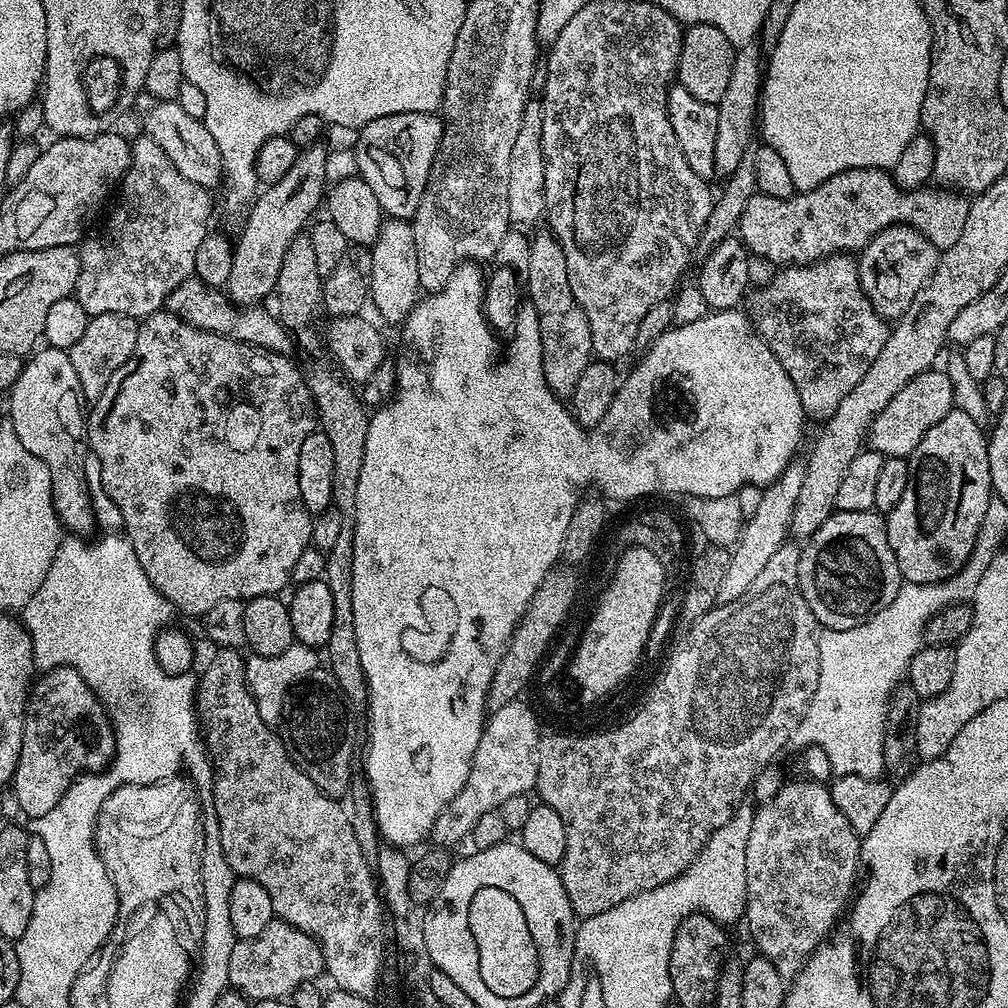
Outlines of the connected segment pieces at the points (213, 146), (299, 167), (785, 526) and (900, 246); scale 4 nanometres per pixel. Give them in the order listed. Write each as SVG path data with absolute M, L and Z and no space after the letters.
M161 100L151 106L153 108L149 110L148 117L144 120L143 131L150 138L154 138L158 146L162 146L166 158L170 158L170 162L178 166L178 174L209 190L221 187L224 178L222 154L218 154L218 142L214 142L203 120L190 118L190 114L186 114L186 110L182 110L182 106L175 100Z
M317 142L297 151L294 166L290 166L290 170L286 170L286 174L282 174L278 182L267 185L263 189L265 192L261 191L251 201L247 209L249 212L244 222L244 230L240 237L235 237L232 250L232 265L226 295L231 298L233 304L256 306L267 301L264 299L267 296L269 299L275 293L278 270L282 270L282 258L286 255L290 242L294 242L294 238L300 236L309 221L317 215L316 207L319 204L321 207L330 184L326 174L329 149L323 148L322 145L323 143Z
M793 462L773 484L767 485L762 494L762 502L754 514L747 517L744 522L744 531L741 532L735 544L730 549L730 566L726 566L726 575L722 578L722 587L718 589L718 601L721 604L729 604L754 583L754 578L766 570L766 562L778 554L778 550L789 539L792 527L792 515L794 514L794 502L798 502L798 493L802 490L802 478L804 477L804 464Z
M891 224L890 227L882 230L874 237L859 253L858 267L862 290L868 296L868 300L872 303L872 307L875 308L877 314L883 316L889 322L895 321L901 316L934 274L941 255L941 249L935 248L919 230L911 228L908 224Z

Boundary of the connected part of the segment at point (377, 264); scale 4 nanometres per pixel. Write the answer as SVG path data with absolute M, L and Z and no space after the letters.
M388 218L380 225L378 238L370 245L374 274L370 274L370 304L388 324L403 325L404 319L422 299L418 278L418 249L414 247L414 230L406 220Z

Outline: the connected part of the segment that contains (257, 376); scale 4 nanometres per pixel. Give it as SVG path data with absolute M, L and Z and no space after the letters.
M166 310L150 313L139 321L139 325L136 343L138 354L114 370L114 378L106 382L106 390L102 390L97 400L91 401L86 419L88 447L91 455L96 455L100 463L100 480L104 483L104 492L120 511L120 520L124 523L123 535L134 546L134 554L138 554L138 562L142 562L146 578L154 582L159 592L172 603L173 609L180 611L181 608L186 615L196 618L203 617L218 602L247 602L255 596L283 593L283 588L289 587L292 571L302 550L312 544L314 516L306 510L302 502L302 490L298 490L298 453L302 450L302 442L306 442L306 438L310 438L310 434L318 428L316 404L312 401L305 373L300 373L288 361L287 355L245 344L243 340L231 340L216 332L207 332Z

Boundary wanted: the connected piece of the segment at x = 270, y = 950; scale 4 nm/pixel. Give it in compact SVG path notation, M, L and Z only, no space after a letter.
M273 919L258 938L237 940L230 950L227 983L250 1002L284 1000L298 989L311 985L324 972L324 955L313 936L290 926L284 920Z

